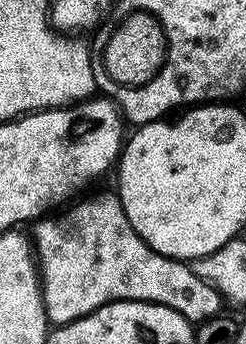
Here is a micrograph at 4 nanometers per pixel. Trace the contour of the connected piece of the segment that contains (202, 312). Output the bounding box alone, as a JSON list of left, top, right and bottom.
[31,193,223,327]

